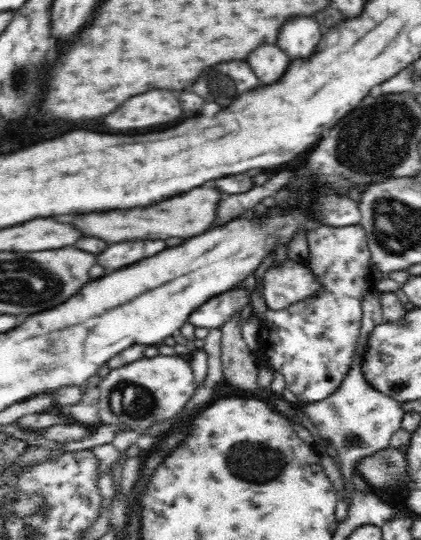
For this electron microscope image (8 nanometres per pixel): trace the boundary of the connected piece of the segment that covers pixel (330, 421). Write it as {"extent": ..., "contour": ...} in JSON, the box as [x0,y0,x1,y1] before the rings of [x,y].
{"extent":[297,358,405,493],"contour":[[[358,358],[351,363],[349,374],[335,394],[319,402],[297,406],[319,429],[321,439],[327,442],[329,448],[337,450],[342,461],[340,470],[343,484],[351,493],[355,489],[351,477],[355,473],[357,461],[361,457],[369,457],[389,447],[391,437],[401,429],[405,414],[400,402],[376,391],[365,380]]]}

